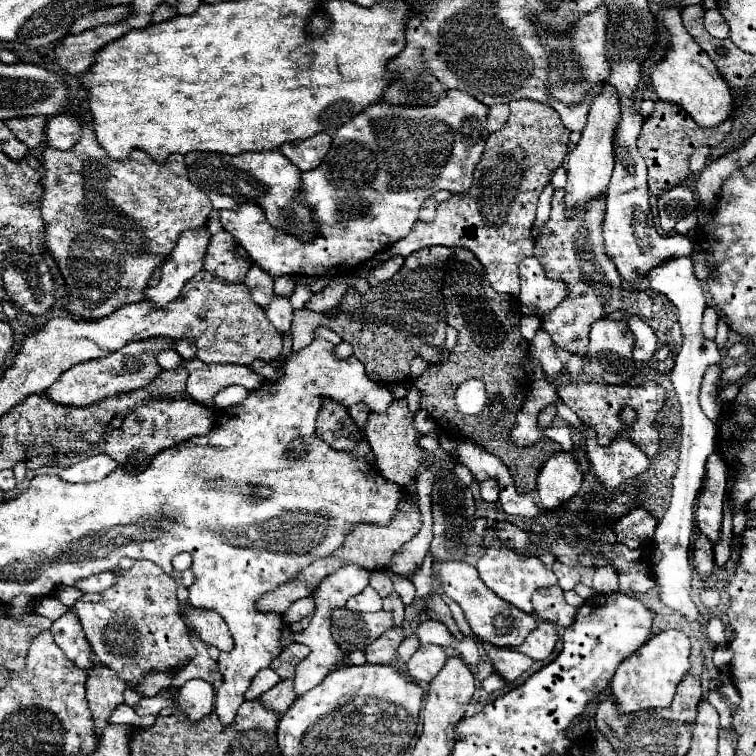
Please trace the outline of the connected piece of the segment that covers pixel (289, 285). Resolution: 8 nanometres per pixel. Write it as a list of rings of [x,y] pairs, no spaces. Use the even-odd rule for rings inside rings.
[[[279,276],[279,278],[273,280],[273,292],[275,292],[275,296],[289,298],[293,294],[295,286],[297,286],[297,282],[291,276]]]

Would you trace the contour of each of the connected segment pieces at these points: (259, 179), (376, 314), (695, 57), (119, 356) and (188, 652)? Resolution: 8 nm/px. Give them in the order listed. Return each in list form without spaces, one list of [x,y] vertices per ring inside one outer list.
[[[279,150],[243,152],[237,156],[213,154],[213,152],[189,152],[185,154],[187,172],[195,186],[199,186],[211,200],[215,210],[235,210],[247,202],[257,204],[267,214],[267,222],[273,228],[281,228],[297,240],[313,240],[319,236],[319,228],[313,218],[313,210],[299,200],[301,194],[301,170],[287,160]]]
[[[431,246],[407,256],[405,266],[389,280],[371,286],[369,292],[357,294],[351,288],[341,300],[341,314],[333,320],[313,310],[293,312],[293,350],[303,350],[317,326],[335,330],[345,342],[353,346],[353,356],[365,366],[371,380],[379,384],[409,384],[411,360],[419,354],[423,344],[443,346],[445,342],[445,302],[443,302],[443,266],[451,258],[453,248]]]
[[[677,8],[661,10],[659,19],[663,30],[670,35],[669,46],[663,62],[651,70],[651,82],[657,90],[657,96],[679,104],[685,112],[703,128],[713,128],[725,122],[733,112],[733,94],[727,82],[717,72],[715,64],[707,56],[707,52],[689,36],[681,22],[681,14]]]
[[[147,338],[143,342],[131,342],[131,344],[123,346],[121,350],[113,352],[111,356],[99,358],[99,360],[89,360],[85,364],[77,364],[75,368],[69,368],[67,372],[61,374],[61,378],[45,394],[55,404],[89,406],[99,400],[111,398],[111,396],[121,396],[121,394],[133,392],[137,388],[151,384],[159,376],[161,366],[157,364],[157,354],[163,350],[171,350],[171,348],[175,348],[173,338]]]
[[[137,560],[133,568],[115,568],[115,572],[119,572],[119,580],[101,594],[79,598],[75,612],[97,660],[125,680],[129,688],[135,688],[147,672],[171,672],[195,658],[197,650],[179,616],[177,582],[169,574],[149,560]]]

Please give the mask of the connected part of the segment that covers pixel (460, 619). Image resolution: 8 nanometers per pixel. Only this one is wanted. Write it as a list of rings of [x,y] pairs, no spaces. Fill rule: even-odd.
[[[443,594],[443,600],[447,602],[447,606],[451,608],[451,612],[453,612],[453,620],[457,622],[457,626],[459,626],[459,630],[465,634],[465,636],[473,636],[473,632],[471,632],[471,628],[469,628],[469,624],[467,624],[467,620],[465,620],[465,616],[463,616],[463,612],[461,612],[461,608],[451,600],[451,598],[447,598],[445,594]]]

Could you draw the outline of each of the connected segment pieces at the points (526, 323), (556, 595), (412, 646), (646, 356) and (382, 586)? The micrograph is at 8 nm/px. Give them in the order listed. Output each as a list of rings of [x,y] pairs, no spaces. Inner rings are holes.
[[[523,316],[521,318],[521,334],[527,340],[531,340],[539,328],[541,328],[541,318],[537,318],[537,316]]]
[[[549,586],[549,588],[539,588],[533,594],[533,610],[541,620],[549,620],[557,626],[571,626],[577,614],[577,608],[569,606],[563,598],[563,590],[559,586]]]
[[[415,634],[411,635],[410,637],[406,638],[398,647],[397,649],[397,660],[395,660],[395,664],[391,664],[395,670],[403,670],[403,666],[407,666],[407,662],[417,651],[419,648],[419,640]]]
[[[631,314],[627,320],[629,330],[635,336],[635,346],[633,346],[633,360],[636,362],[644,362],[651,359],[655,353],[655,334],[653,330],[647,326],[647,322],[643,318],[639,318],[637,314]]]
[[[379,570],[379,572],[371,572],[371,582],[369,582],[377,592],[379,596],[389,596],[393,592],[393,584],[391,584],[391,578],[385,570]]]

